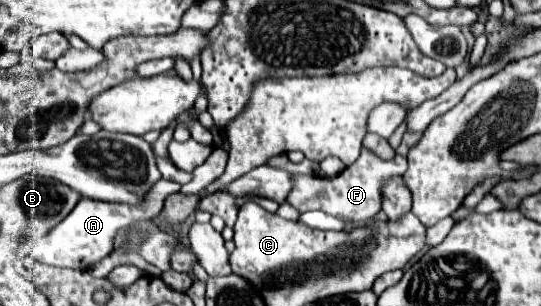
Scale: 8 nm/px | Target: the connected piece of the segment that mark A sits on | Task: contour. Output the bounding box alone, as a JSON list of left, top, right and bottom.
[16,181,180,269]

